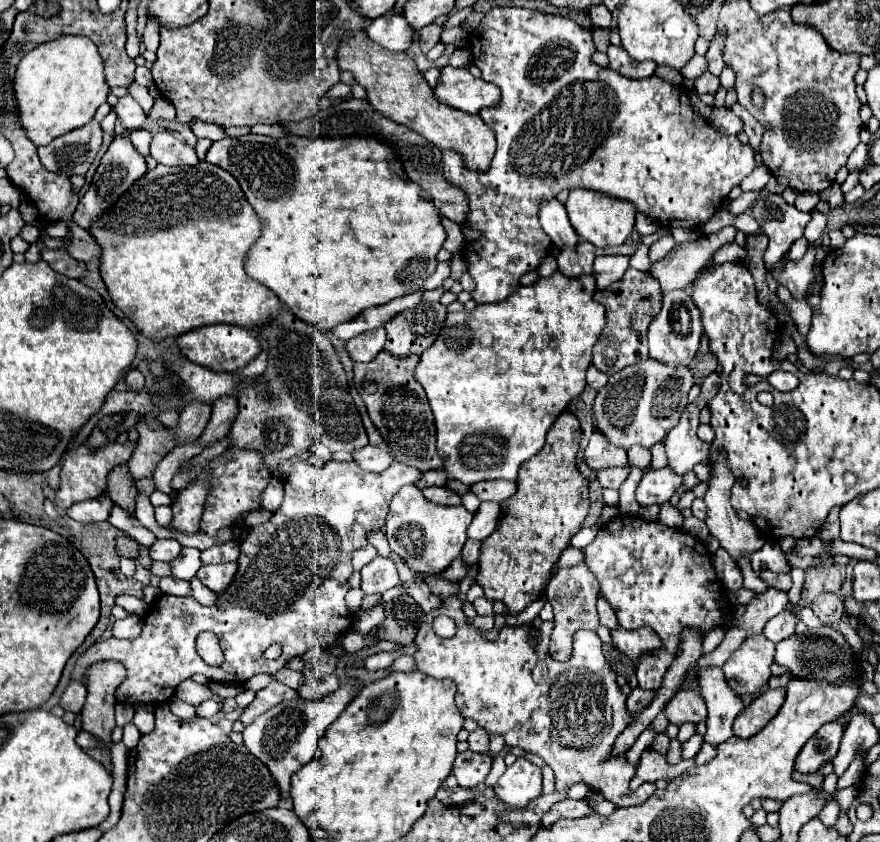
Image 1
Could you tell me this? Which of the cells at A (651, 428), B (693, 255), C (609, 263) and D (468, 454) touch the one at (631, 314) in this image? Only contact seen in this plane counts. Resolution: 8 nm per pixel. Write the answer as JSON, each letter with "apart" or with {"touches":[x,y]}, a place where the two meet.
{"A":{"touches":[628,365]},"B":{"touches":[655,280]},"C":{"touches":[614,282]},"D":{"touches":[602,328]}}

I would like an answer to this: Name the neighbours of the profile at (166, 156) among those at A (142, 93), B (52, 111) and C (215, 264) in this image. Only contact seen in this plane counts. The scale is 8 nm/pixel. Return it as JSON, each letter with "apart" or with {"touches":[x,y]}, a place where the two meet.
{"A":"apart","B":"apart","C":{"touches":[178,165]}}

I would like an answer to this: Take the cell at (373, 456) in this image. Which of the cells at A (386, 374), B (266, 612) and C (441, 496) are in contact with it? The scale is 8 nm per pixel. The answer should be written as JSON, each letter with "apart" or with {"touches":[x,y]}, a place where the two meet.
{"A":{"touches":[389,452]},"B":{"touches":[370,470]},"C":"apart"}

